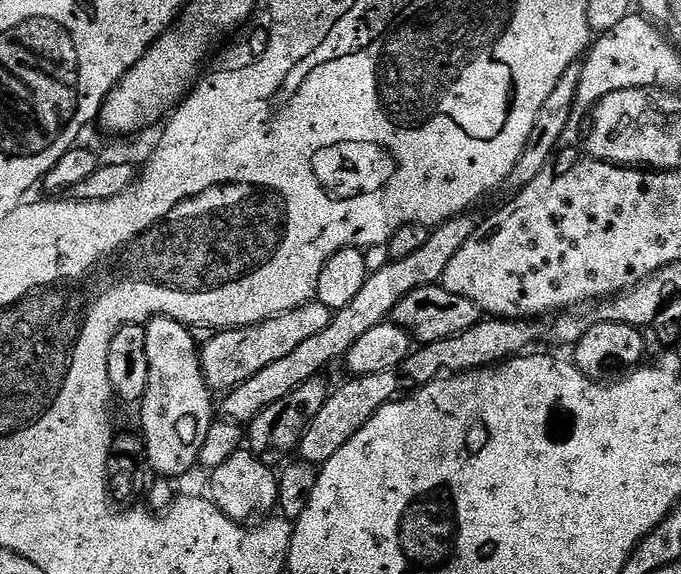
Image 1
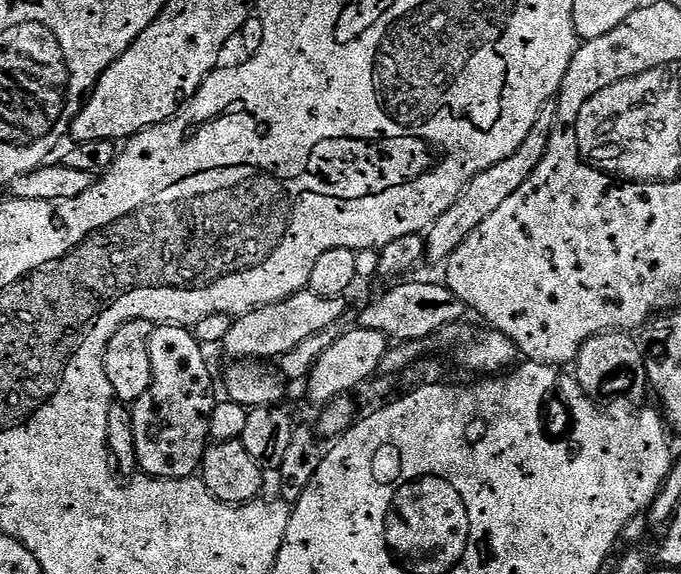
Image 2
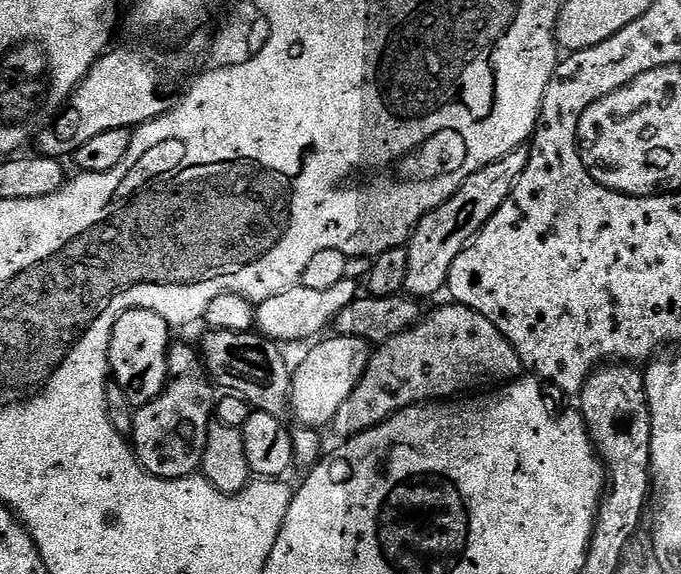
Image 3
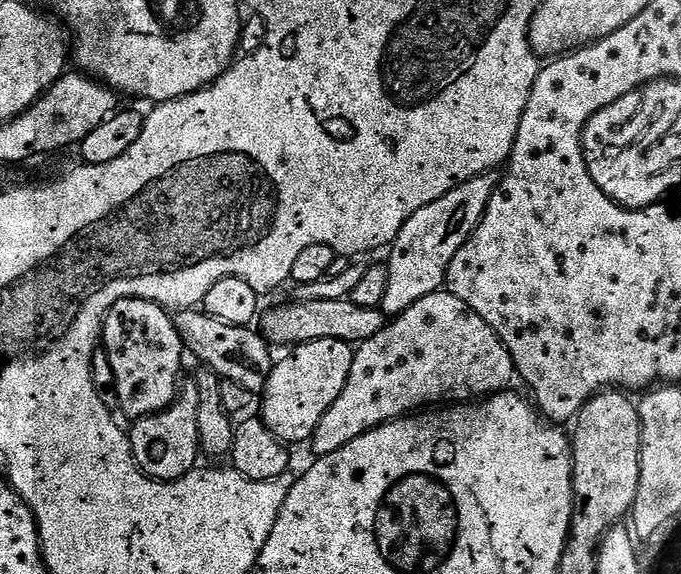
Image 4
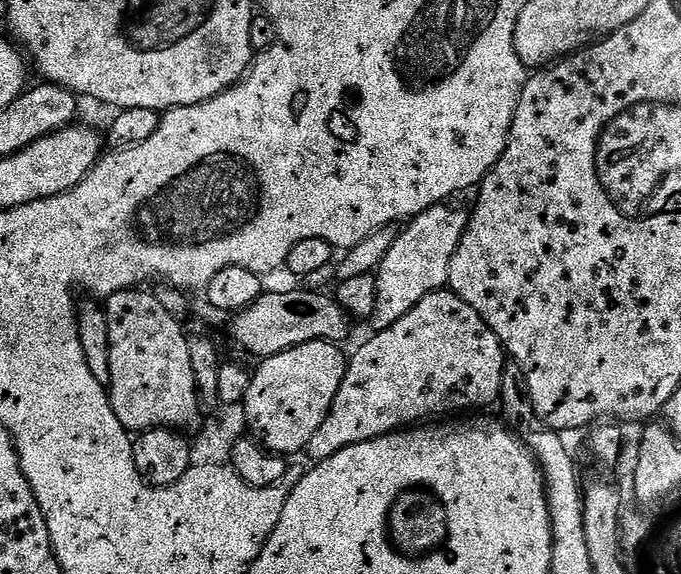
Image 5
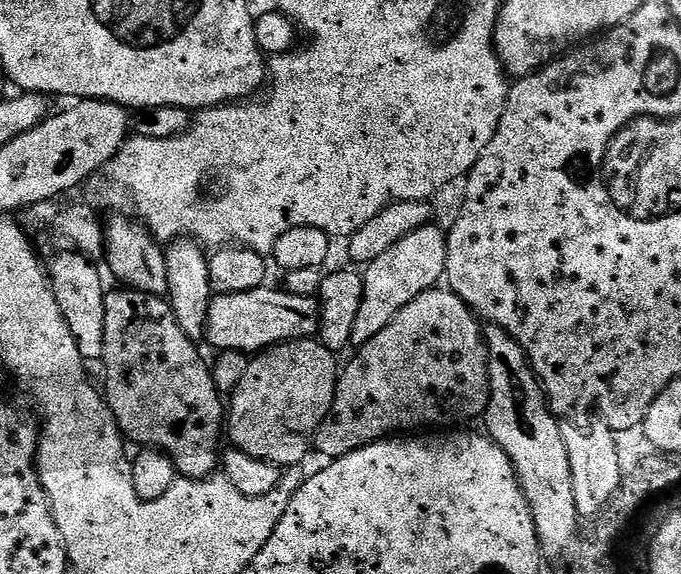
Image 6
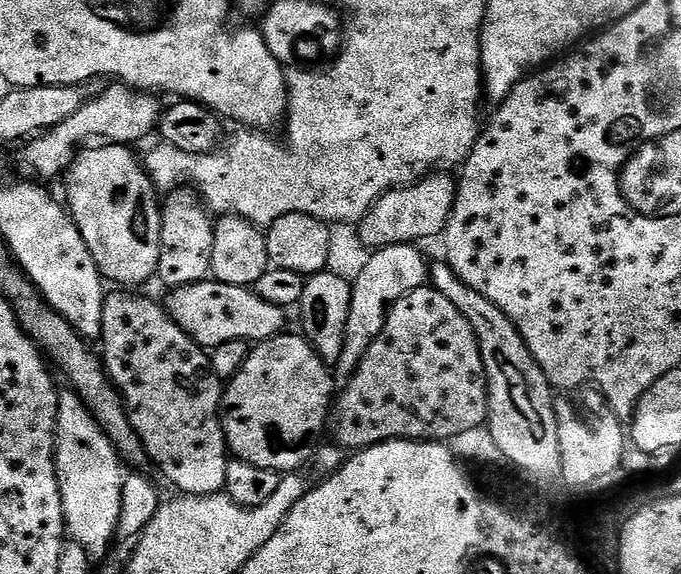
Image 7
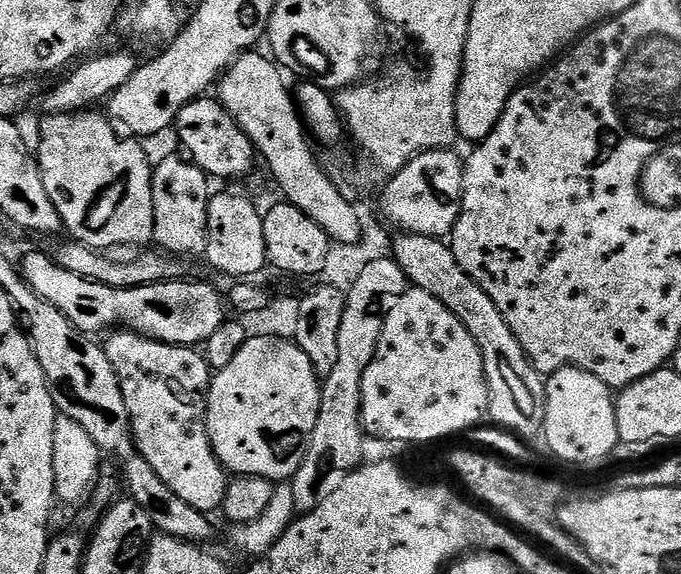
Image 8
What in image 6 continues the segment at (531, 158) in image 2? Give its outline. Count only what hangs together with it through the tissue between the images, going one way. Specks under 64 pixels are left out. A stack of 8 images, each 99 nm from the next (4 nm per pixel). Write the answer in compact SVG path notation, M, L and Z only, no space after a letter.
M428 223L424 228L414 230L414 234L406 234L386 254L374 258L363 269L364 293L362 306L358 310L358 318L354 322L352 344L359 346L370 342L374 334L382 334L386 326L390 326L396 317L418 294L430 291L445 279L444 267L446 266L446 250L448 238L445 229L435 228L435 223Z

